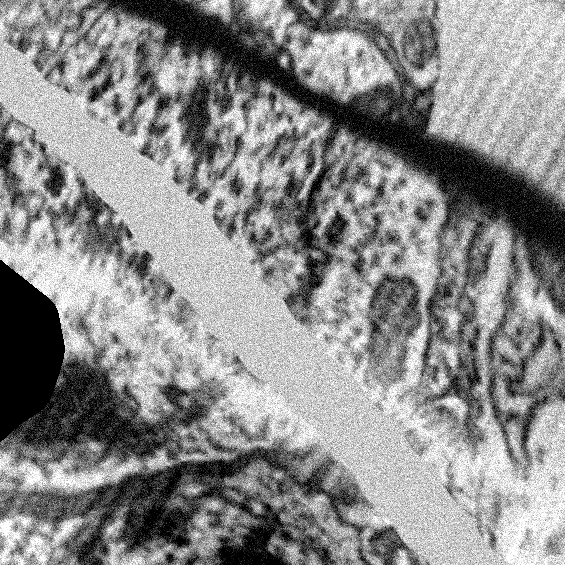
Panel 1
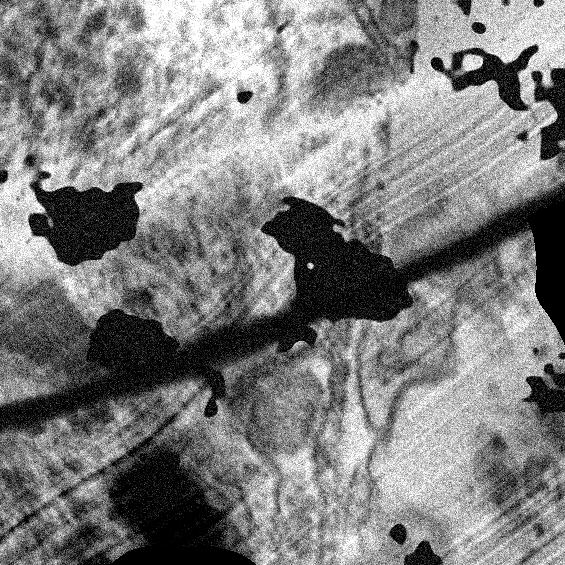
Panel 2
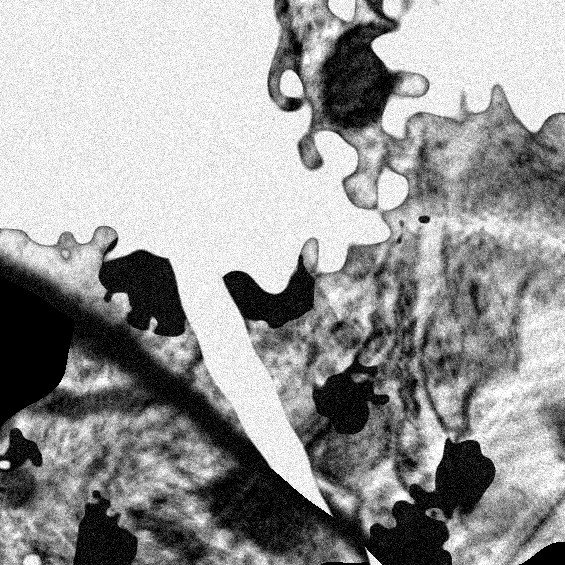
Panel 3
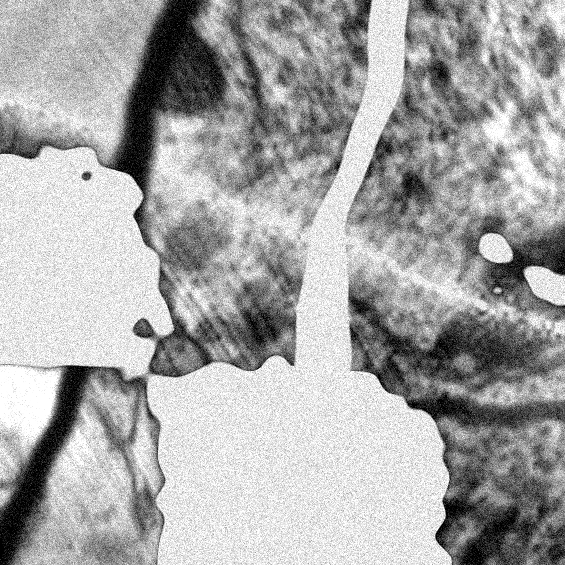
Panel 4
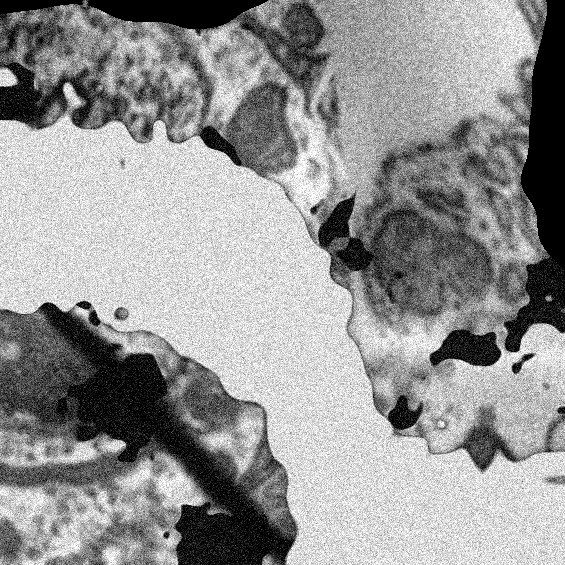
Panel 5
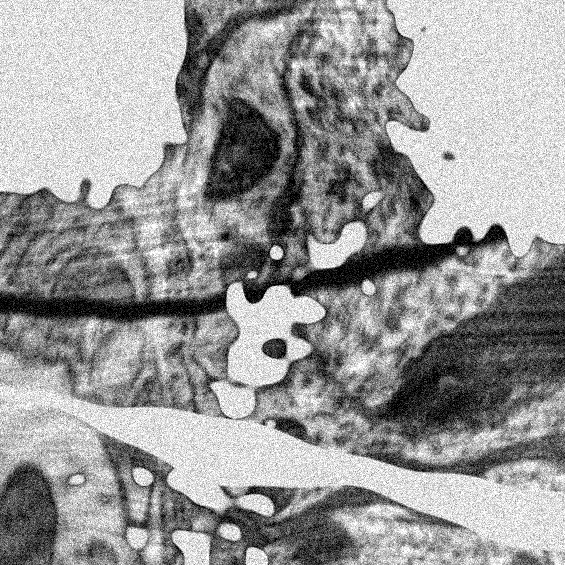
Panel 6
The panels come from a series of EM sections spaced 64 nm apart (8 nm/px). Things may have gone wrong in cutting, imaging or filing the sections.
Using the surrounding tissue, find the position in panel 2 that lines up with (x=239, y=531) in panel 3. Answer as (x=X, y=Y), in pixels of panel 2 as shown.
(x=137, y=525)

